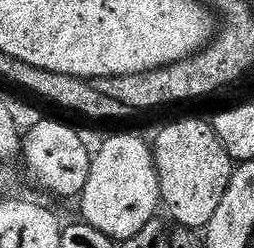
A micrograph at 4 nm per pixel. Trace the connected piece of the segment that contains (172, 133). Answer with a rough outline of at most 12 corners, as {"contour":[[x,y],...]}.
{"contour":[[205,119],[154,139],[160,202],[184,229],[218,213],[234,160]]}

